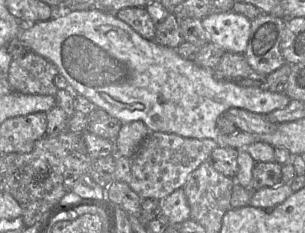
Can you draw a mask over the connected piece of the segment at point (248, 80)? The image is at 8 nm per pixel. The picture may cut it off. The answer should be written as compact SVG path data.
M225 52L218 65L213 69L217 80L234 83L243 87L260 87L266 76L255 72L241 53Z

